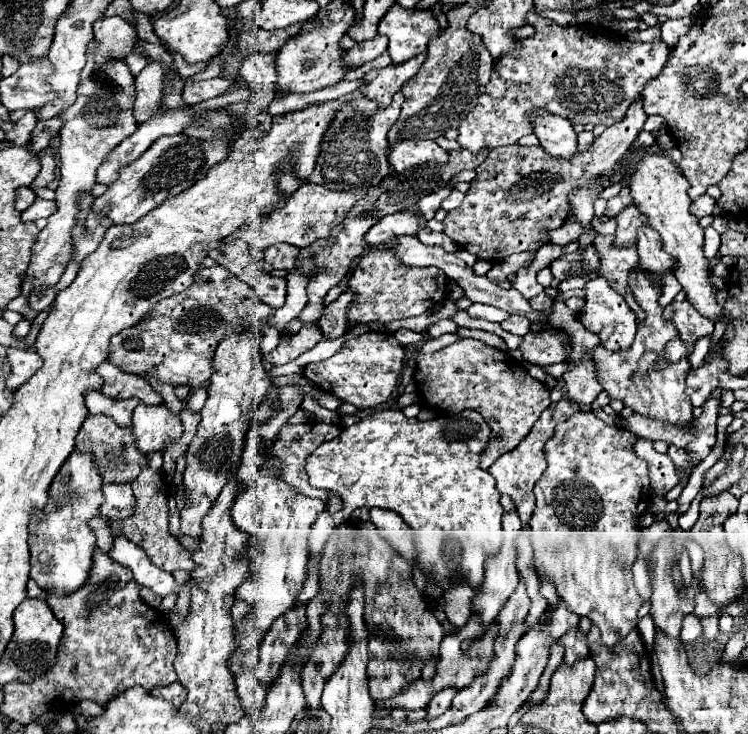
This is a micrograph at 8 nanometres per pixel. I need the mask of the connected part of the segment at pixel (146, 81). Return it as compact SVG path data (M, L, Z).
M151 60L141 74L135 76L135 88L137 88L137 100L135 100L135 120L145 122L151 116L159 114L157 104L161 100L161 86L165 78L167 66L159 60Z

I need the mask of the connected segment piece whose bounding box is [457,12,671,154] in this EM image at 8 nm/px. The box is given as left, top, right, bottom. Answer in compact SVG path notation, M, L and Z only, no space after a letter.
M529 12L527 20L527 24L535 26L535 36L521 40L521 48L501 60L501 66L491 72L491 80L485 86L485 92L479 96L477 106L459 126L457 140L473 154L479 154L481 150L493 150L497 146L517 144L521 136L531 134L533 122L529 122L529 114L533 114L533 110L549 110L549 114L563 116L573 126L613 126L621 122L629 104L637 98L637 94L641 94L649 80L657 78L671 54L671 48L665 42L631 42L627 36L615 34L613 30L603 26L577 24L563 28L551 20L541 18L535 12Z

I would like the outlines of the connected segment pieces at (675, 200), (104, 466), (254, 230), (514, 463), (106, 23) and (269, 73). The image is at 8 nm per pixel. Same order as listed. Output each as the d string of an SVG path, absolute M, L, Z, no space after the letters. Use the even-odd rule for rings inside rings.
M655 152L641 154L641 162L635 162L635 168L625 176L625 180L631 188L633 202L649 218L649 224L661 234L665 252L669 252L677 260L673 274L687 292L687 298L695 304L695 308L701 314L705 314L713 322L721 314L725 316L727 322L731 322L729 316L717 306L713 284L707 280L709 260L705 260L703 256L703 230L699 226L699 220L689 212L691 206L689 180L681 176L681 172L665 154L655 154Z
M101 414L85 418L85 422L77 434L77 440L75 440L75 450L77 452L91 452L93 458L97 462L101 462L101 468L97 468L97 470L99 470L105 484L109 484L109 482L129 484L139 476L141 468L147 464L145 454L141 454L137 450L137 444L133 442L131 426L127 426L127 428L117 426L117 422L113 422L113 418L105 418Z
M305 182L305 184L303 184L301 188L297 188L297 192L287 200L287 204L285 204L283 208L271 212L263 224L247 224L247 226L239 228L235 234L227 236L227 238L223 240L223 244L231 242L231 240L235 240L235 238L245 240L255 262L261 262L263 256L265 256L265 250L267 250L271 244L277 244L277 242L285 242L285 244L293 244L293 246L297 246L297 248L305 248L307 244L315 242L317 238L327 238L329 232L331 232L331 228L333 228L333 226L339 226L339 224L347 218L349 210L355 206L357 200L359 200L359 192L357 192L357 190L331 192L331 190L325 190L323 186Z
M559 400L557 404L551 404L543 414L541 418L535 422L533 430L527 434L527 438L517 446L513 448L509 454L503 454L491 468L489 468L489 474L497 480L497 490L503 492L503 494L509 494L517 506L517 512L519 512L519 518L523 524L527 524L527 520L531 518L531 512L535 508L535 498L533 498L533 486L535 482L541 478L541 474L545 472L545 442L549 442L549 438L553 438L553 430L557 424L565 422L567 418L571 418L573 414L577 414L581 408L577 406L577 402L573 400Z
M105 16L105 18L99 18L95 24L93 24L93 32L95 32L95 40L99 42L99 48L97 48L97 56L95 60L97 62L105 62L105 60L123 60L129 52L133 52L135 44L137 44L137 30L121 16Z
M251 54L239 70L239 76L253 90L253 96L249 98L249 110L245 114L247 126L259 126L263 132L271 126L271 116L263 108L267 108L267 104L275 98L273 86L277 82L277 72L273 62L275 56Z

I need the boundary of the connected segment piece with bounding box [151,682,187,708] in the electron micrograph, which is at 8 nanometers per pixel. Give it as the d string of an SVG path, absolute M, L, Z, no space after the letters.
M173 682L173 684L169 684L169 686L155 688L151 694L153 694L153 696L161 696L161 698L165 698L165 700L171 700L175 708L179 708L179 706L183 704L185 696L187 696L187 694L185 694L185 688L181 688L181 684L177 684L177 682Z

